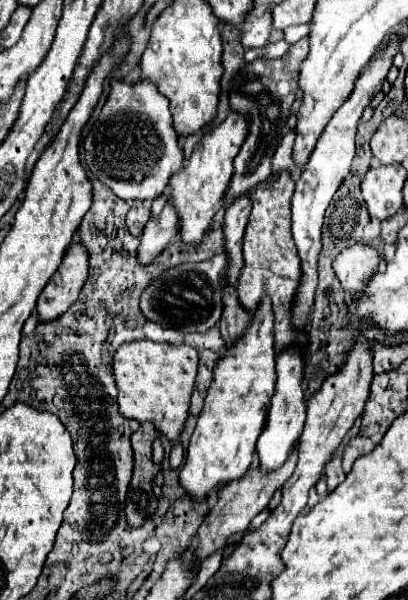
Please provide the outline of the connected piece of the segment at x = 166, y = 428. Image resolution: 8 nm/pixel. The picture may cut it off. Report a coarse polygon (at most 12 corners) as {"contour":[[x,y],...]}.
{"contour":[[149,339],[113,359],[119,411],[175,443],[189,417],[191,345]]}

